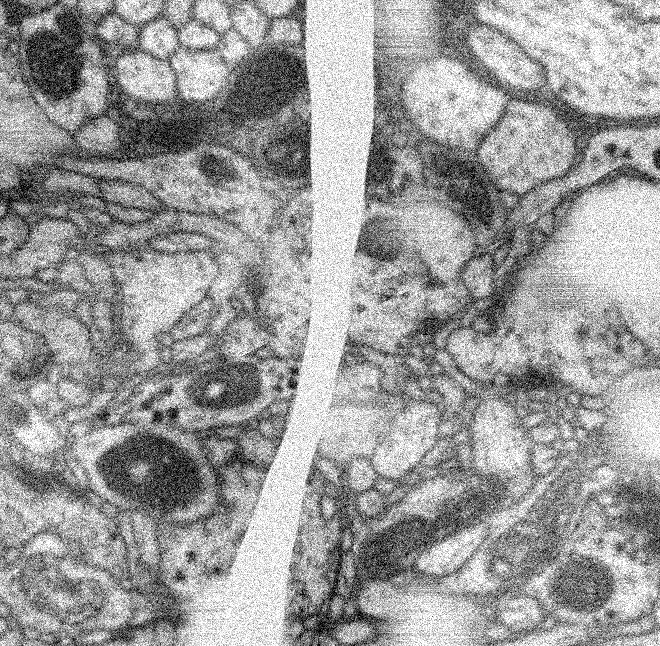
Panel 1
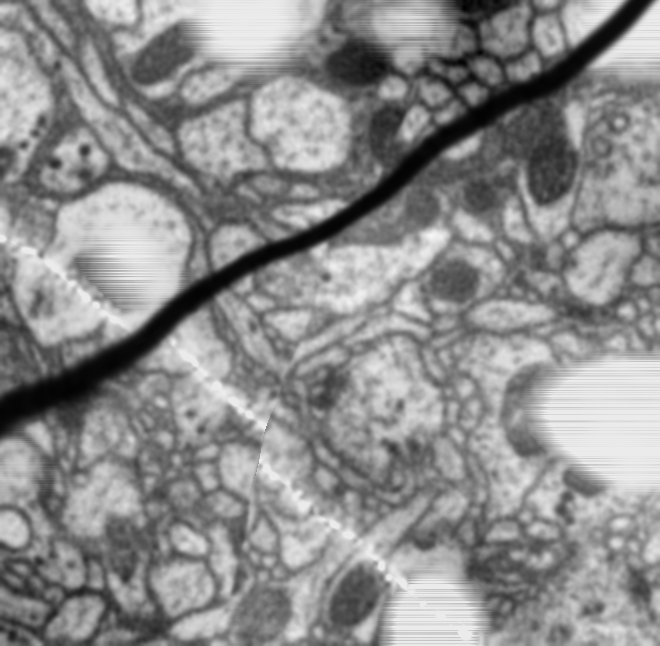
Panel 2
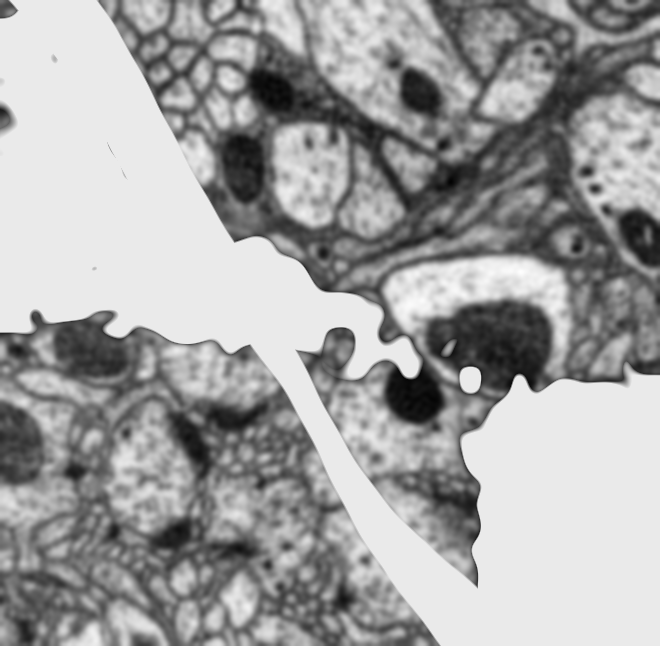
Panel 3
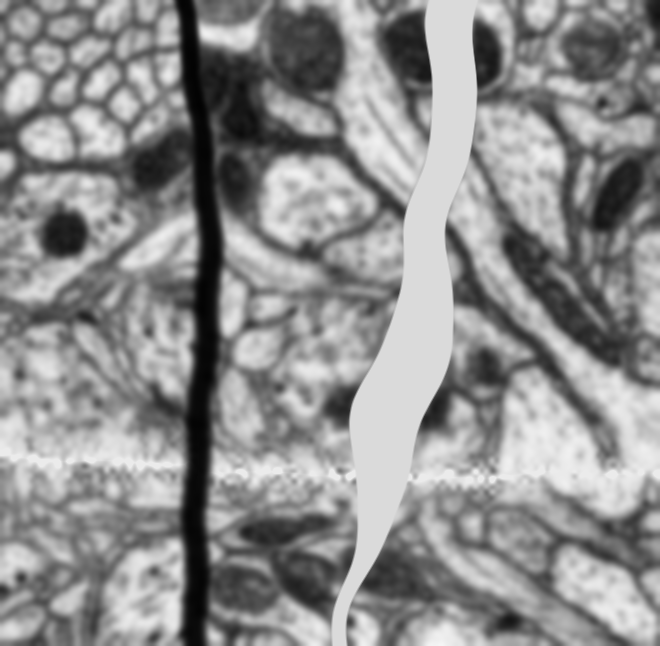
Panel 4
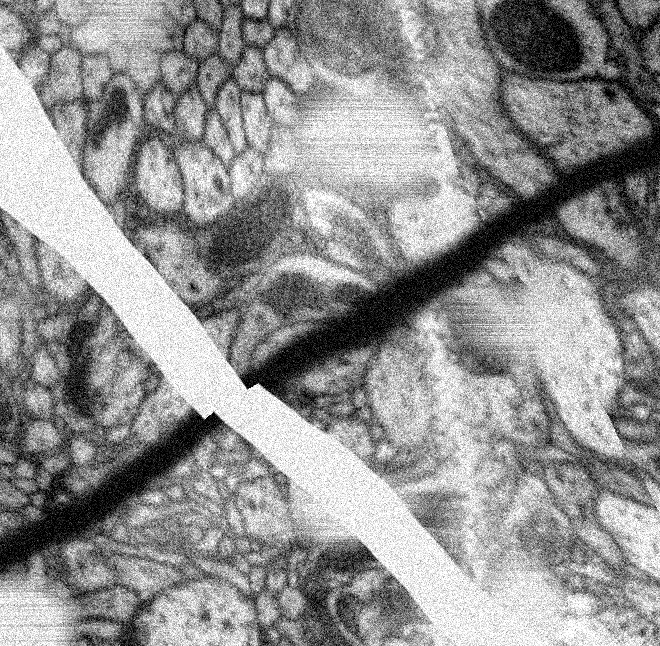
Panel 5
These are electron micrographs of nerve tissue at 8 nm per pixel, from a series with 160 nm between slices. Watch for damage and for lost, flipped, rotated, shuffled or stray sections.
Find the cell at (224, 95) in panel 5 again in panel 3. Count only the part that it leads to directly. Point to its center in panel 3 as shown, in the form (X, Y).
(182, 96)

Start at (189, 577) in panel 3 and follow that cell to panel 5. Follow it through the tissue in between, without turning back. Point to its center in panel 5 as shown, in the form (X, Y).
(266, 514)

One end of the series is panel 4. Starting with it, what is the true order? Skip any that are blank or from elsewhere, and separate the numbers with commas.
4, 5, 1, 2, 3

